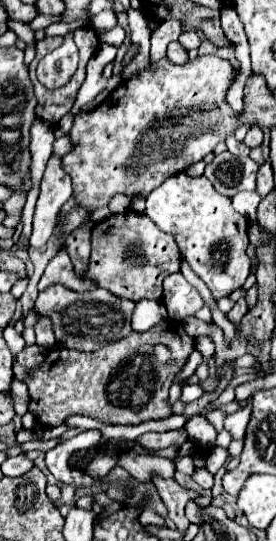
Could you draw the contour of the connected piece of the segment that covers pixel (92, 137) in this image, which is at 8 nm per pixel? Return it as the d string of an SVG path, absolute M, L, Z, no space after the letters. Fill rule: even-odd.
M216 55L198 57L186 65L172 65L168 59L162 59L156 67L142 71L138 77L128 79L112 91L96 111L80 113L70 131L76 147L72 153L62 157L62 169L72 177L76 201L94 211L108 205L116 193L148 197L148 193L168 177L188 169L196 161L202 161L216 143L224 141L236 129L236 119L230 117L230 105L226 103L226 91L230 83L234 83L234 77L236 71L230 63Z

